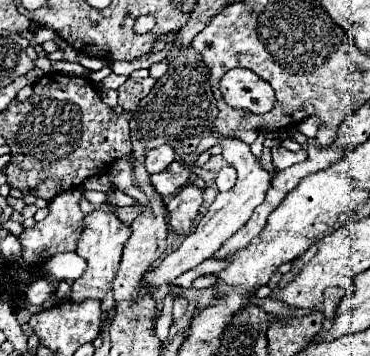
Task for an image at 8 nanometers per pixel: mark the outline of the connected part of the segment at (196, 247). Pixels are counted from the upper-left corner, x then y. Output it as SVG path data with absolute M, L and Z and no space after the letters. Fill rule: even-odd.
M217 129L211 131L213 137L219 139L219 145L223 149L223 159L229 161L235 169L237 169L237 183L233 185L231 191L227 193L219 193L215 197L215 201L211 203L209 211L201 217L199 225L183 239L183 243L169 255L165 255L165 259L157 265L157 267L151 267L149 271L145 271L143 275L143 283L141 287L137 289L137 295L141 297L143 293L155 293L161 285L167 285L171 283L173 279L177 279L181 273L197 267L199 263L203 263L205 259L213 257L213 253L239 229L243 227L243 223L247 223L247 219L253 215L255 207L263 203L265 199L265 193L267 193L267 187L271 185L271 179L273 179L273 171L267 171L263 165L261 165L261 159L255 157L251 153L250 146L247 143L241 143L237 139L229 139L229 137L223 137Z

